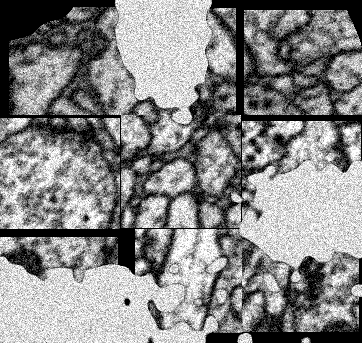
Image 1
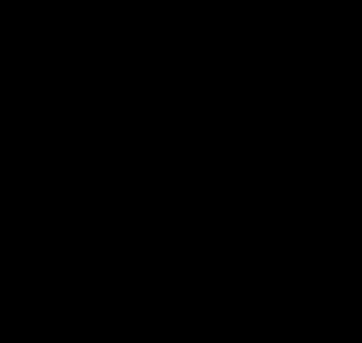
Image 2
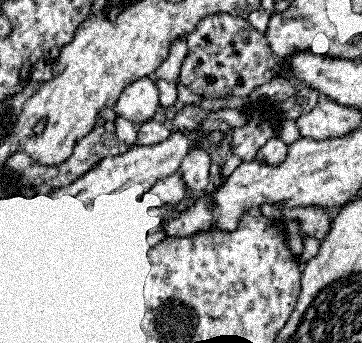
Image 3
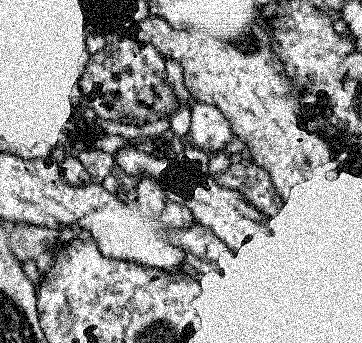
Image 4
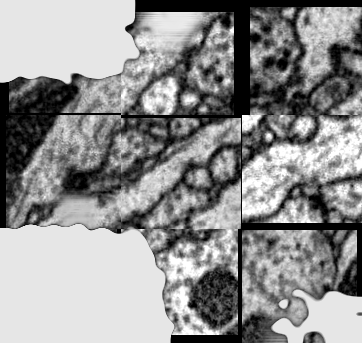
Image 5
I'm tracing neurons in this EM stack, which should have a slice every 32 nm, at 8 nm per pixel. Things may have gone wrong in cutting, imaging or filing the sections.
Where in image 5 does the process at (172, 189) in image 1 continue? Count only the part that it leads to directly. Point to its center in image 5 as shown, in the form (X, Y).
(223, 169)

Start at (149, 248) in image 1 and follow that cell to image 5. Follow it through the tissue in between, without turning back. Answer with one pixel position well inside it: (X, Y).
(199, 178)

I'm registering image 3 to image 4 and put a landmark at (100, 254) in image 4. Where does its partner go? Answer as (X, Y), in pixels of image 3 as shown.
(240, 232)

